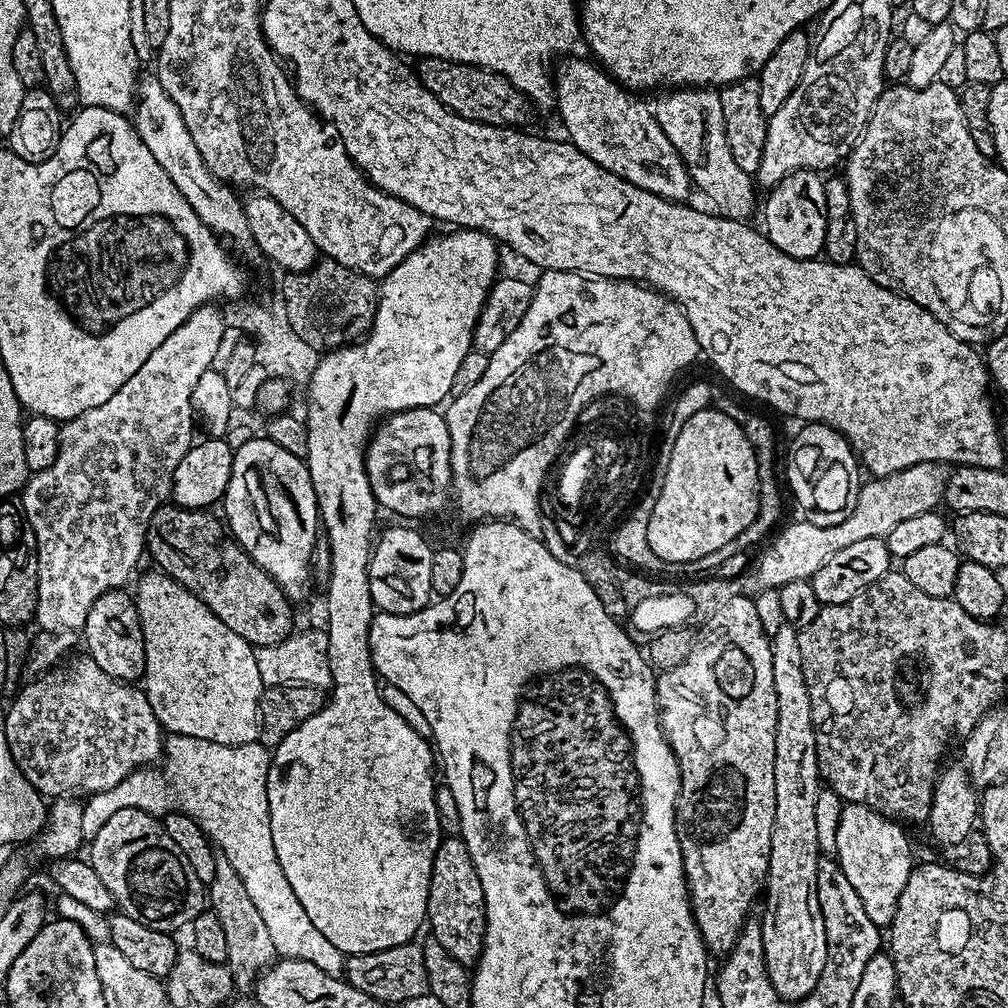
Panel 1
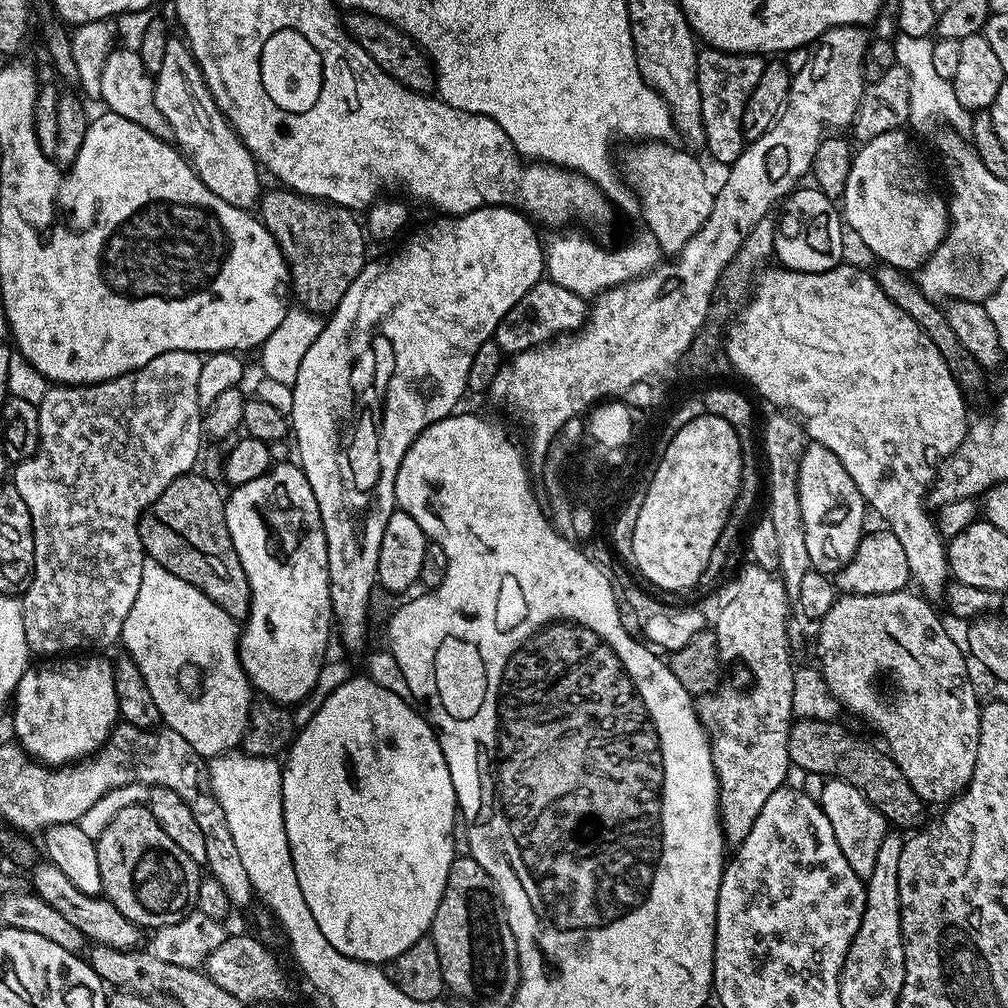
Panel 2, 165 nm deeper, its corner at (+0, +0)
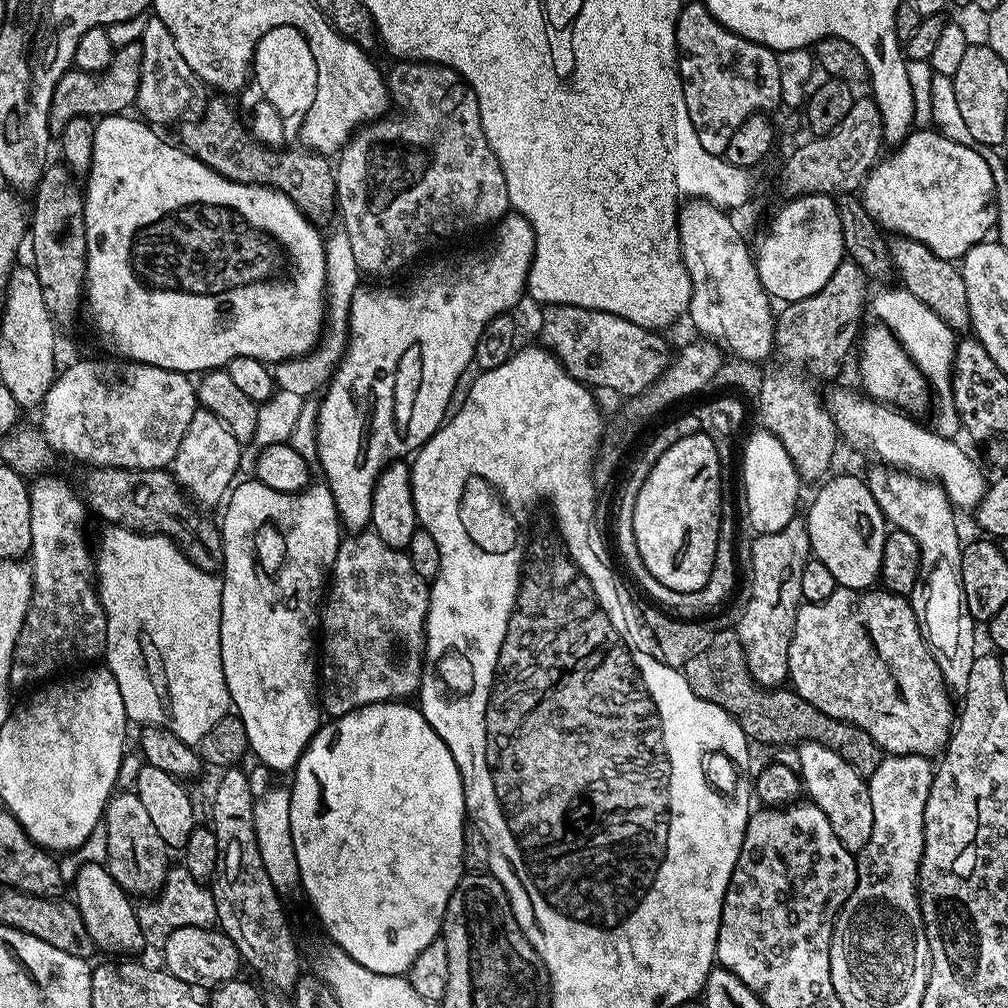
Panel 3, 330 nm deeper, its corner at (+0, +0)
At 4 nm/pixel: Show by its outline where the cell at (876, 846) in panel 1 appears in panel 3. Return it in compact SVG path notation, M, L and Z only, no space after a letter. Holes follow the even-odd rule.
M803 741L799 745L800 764L798 775L802 781L803 791L808 792L807 799L826 814L830 826L834 826L834 834L838 834L838 842L846 846L854 854L866 846L870 840L870 830L874 830L874 810L870 806L870 794L865 777L850 766L834 750L822 746L818 742Z

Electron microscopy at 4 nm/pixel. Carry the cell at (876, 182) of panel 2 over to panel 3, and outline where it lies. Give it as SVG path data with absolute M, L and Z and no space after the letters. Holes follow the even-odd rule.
M913 130L909 132L905 140L901 140L889 152L892 153L888 157L885 155L883 159L873 165L858 192L860 203L863 204L866 211L871 214L873 220L876 221L885 233L905 236L911 240L922 242L922 246L926 246L938 258L953 262L963 261L964 256L974 245L985 243L993 235L996 226L996 187L994 186L994 178L990 174L988 156L983 151L977 150L972 144L959 144L958 142L954 142L935 130L929 130L929 132Z

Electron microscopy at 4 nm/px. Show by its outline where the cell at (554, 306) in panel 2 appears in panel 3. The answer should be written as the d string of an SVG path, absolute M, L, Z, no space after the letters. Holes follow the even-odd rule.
M554 304L543 309L544 321L540 324L539 343L547 348L553 356L557 356L560 365L564 367L576 380L593 389L605 388L608 392L617 392L621 398L640 396L660 376L670 363L668 344L663 340L659 331L643 328L618 314L610 314L602 310L590 310L582 306L566 306Z

